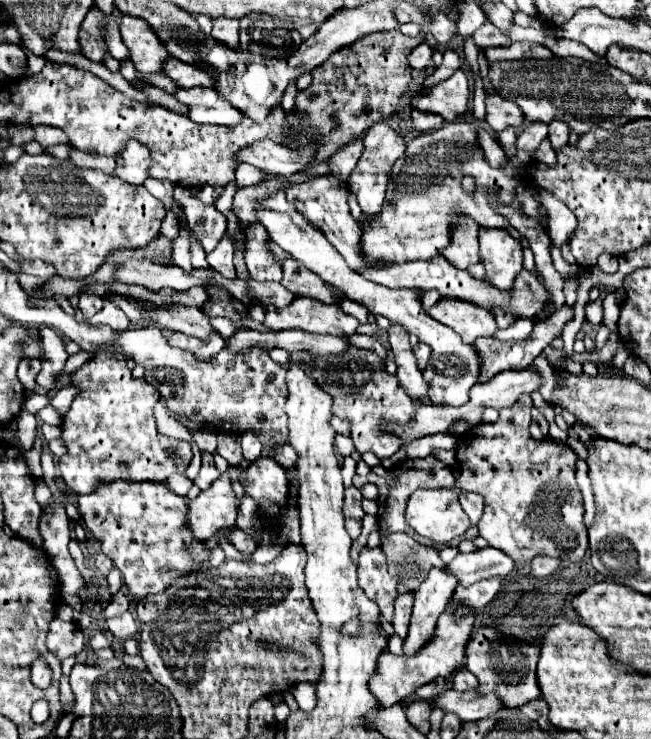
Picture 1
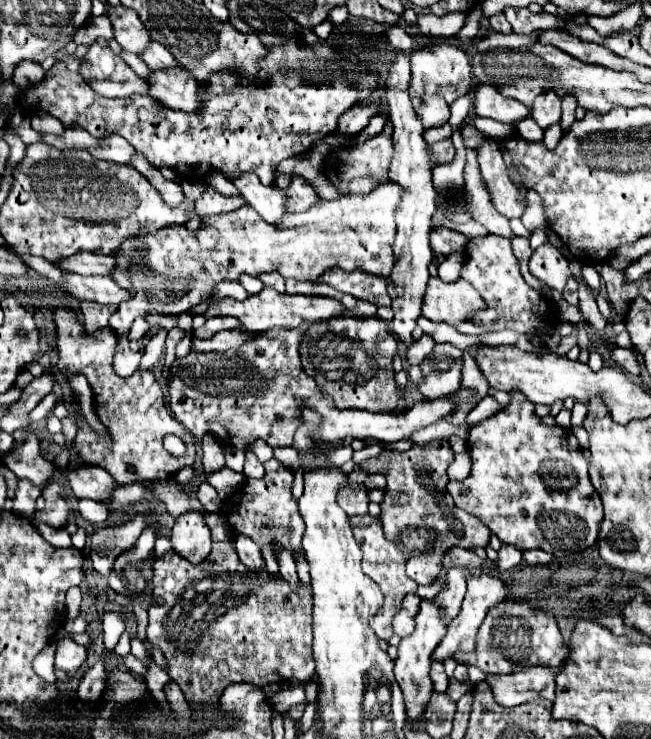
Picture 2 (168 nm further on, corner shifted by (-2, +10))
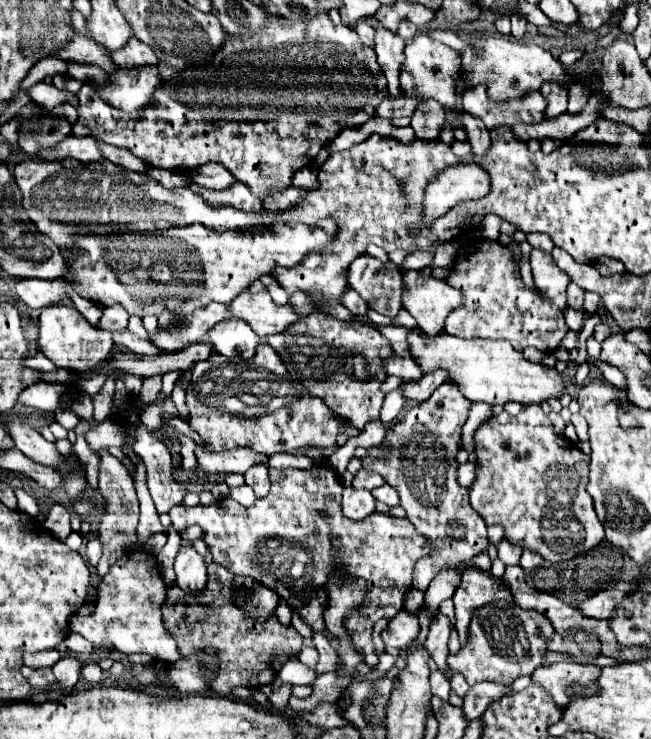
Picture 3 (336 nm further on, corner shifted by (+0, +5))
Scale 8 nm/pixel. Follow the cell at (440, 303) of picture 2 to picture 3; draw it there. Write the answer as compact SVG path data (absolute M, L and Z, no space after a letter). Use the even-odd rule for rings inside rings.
M404 271L404 293L402 293L402 307L416 319L418 327L426 335L438 335L444 327L444 321L450 311L462 305L462 293L450 285L446 285L442 279L436 281L434 277L424 275L422 271Z

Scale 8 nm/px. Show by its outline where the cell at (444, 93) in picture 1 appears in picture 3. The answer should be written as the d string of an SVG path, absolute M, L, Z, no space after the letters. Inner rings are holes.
M418 35L412 39L412 43L408 43L404 47L404 57L406 57L406 63L402 65L402 71L400 71L400 87L408 97L436 99L438 103L442 103L446 107L456 105L460 55L454 49L450 49L438 41L432 41L426 35Z

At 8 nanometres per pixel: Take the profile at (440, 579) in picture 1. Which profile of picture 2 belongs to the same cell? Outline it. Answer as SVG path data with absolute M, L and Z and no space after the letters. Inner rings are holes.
M422 600L420 602L420 612L416 616L416 628L410 636L402 638L398 644L398 658L394 662L394 676L402 688L404 700L406 700L406 714L408 722L416 722L422 718L422 712L428 704L428 698L432 694L432 682L430 682L430 656L434 648L442 642L446 634L446 624L442 620L444 610L434 604L434 600Z

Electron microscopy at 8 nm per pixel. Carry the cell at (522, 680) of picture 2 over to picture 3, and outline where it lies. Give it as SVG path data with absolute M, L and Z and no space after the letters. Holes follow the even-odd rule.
M572 661L554 663L548 667L538 667L532 675L532 681L542 685L554 701L562 707L570 703L570 695L566 695L566 687L572 687L572 683L578 683L582 687L594 687L594 679L598 677L600 667L596 665L578 665Z

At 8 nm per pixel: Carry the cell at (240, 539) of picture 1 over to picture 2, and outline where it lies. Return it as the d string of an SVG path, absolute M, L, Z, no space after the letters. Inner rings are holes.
M236 534L233 540L234 548L241 562L246 564L248 570L258 572L264 568L264 559L257 544L242 534Z

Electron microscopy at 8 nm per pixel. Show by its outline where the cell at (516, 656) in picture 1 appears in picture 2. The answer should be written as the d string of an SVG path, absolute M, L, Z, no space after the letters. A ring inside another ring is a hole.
M504 600L490 608L486 620L482 622L476 638L476 650L462 654L462 662L478 666L482 672L508 674L516 670L528 670L532 666L560 668L568 656L568 646L560 634L560 628L552 614L532 610L528 604Z

